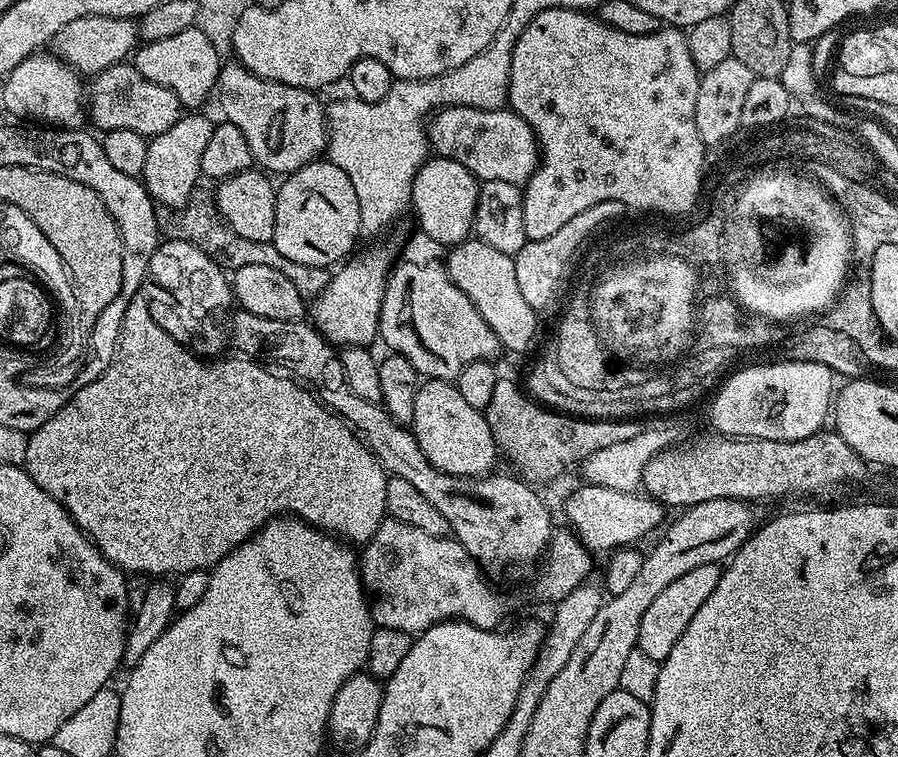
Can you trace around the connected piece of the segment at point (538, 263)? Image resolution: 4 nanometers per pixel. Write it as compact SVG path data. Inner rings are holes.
M611 200L610 202L598 202L598 206L590 206L590 210L582 210L582 214L570 218L566 226L562 226L556 233L550 234L547 238L537 240L527 240L518 250L514 257L514 275L518 278L518 287L530 310L537 314L544 314L544 311L556 300L556 295L560 292L560 283L564 280L564 275L568 272L568 267L572 264L572 259L576 255L581 255L584 243L591 238L592 232L601 231L601 221L611 219L619 221L619 216L625 215L626 209L621 200Z

